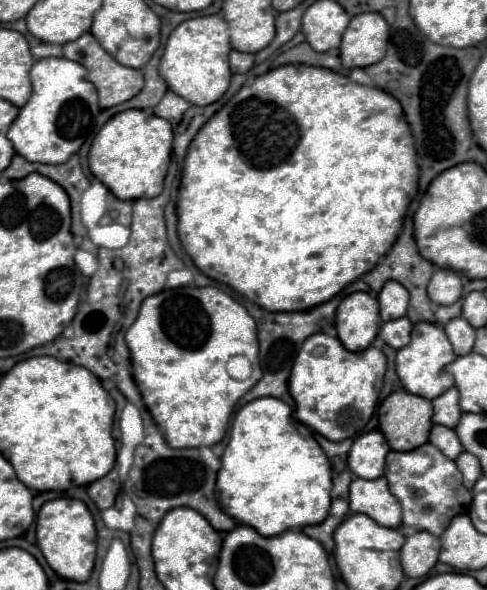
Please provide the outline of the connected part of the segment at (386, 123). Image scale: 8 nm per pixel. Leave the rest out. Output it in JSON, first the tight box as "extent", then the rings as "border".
{"extent":[176,64,419,312],"border":[[[286,64],[244,84],[226,102],[226,106],[222,106],[206,122],[206,128],[204,126],[200,128],[196,138],[190,142],[182,170],[178,204],[176,204],[178,236],[186,254],[206,276],[222,284],[228,284],[238,294],[256,302],[260,308],[268,312],[308,310],[322,302],[328,302],[352,280],[370,272],[370,268],[374,268],[376,262],[392,248],[402,228],[402,222],[408,217],[408,207],[418,194],[419,178],[418,150],[414,148],[414,138],[410,126],[406,124],[402,106],[394,96],[390,96],[380,88],[356,84],[348,76],[342,76],[334,70],[306,66],[306,64]]]}

